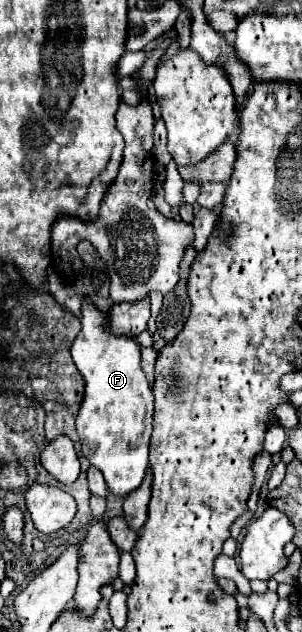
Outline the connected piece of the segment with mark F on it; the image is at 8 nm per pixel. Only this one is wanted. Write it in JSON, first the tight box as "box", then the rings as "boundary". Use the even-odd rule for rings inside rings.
{"box":[71,300,153,496],"boundary":[[[83,300],[81,306],[81,332],[71,346],[71,356],[85,378],[85,398],[77,416],[77,434],[81,438],[83,456],[97,466],[107,486],[117,496],[127,496],[131,490],[139,488],[149,466],[149,438],[153,426],[153,392],[141,370],[141,344],[131,336],[115,336],[109,332],[109,314],[101,312],[93,302]]]}

